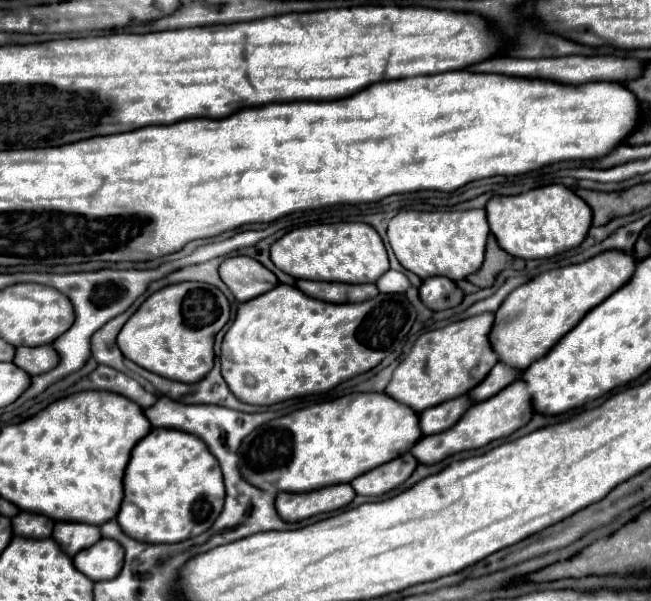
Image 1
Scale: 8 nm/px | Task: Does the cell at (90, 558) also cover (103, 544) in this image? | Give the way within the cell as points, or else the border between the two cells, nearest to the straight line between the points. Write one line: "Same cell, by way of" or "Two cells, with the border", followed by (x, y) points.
Same cell, by way of (97, 550)

